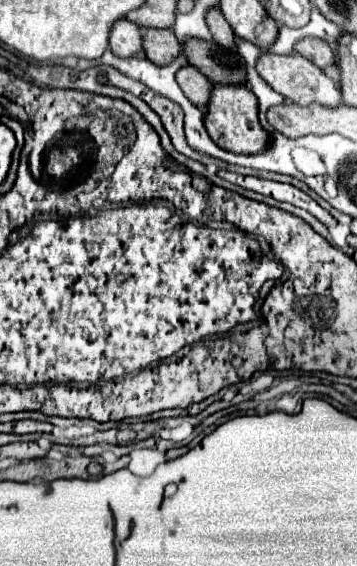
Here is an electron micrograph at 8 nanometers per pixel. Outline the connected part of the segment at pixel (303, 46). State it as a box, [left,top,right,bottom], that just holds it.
[294,37,336,67]

